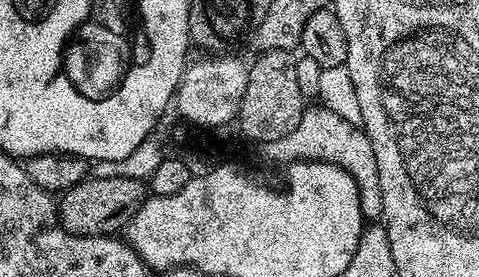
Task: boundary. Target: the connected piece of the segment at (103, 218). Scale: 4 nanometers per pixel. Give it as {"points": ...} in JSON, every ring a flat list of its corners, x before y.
{"points":[[89,176,64,191,58,198,60,225,66,232,78,236,116,236,142,208,146,186,133,178,98,178]]}

